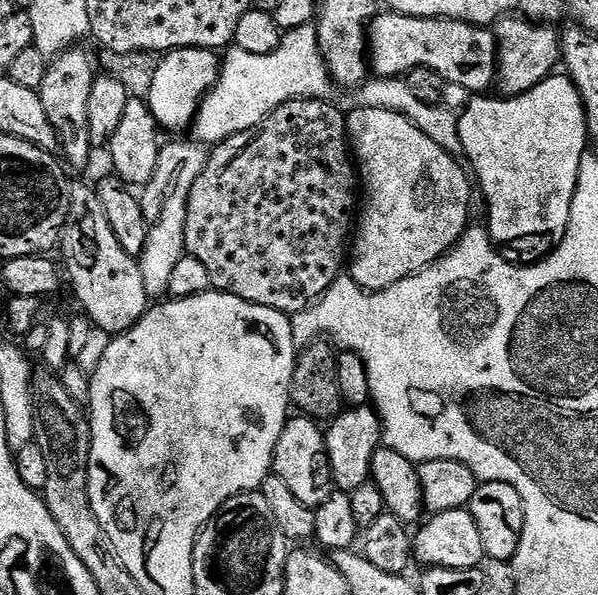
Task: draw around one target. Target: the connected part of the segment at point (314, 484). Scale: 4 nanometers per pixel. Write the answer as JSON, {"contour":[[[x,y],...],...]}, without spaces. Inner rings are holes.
{"contour":[[[295,415],[287,420],[285,431],[281,431],[281,439],[277,439],[273,473],[284,481],[293,495],[297,495],[297,499],[301,499],[301,503],[314,510],[325,503],[331,493],[336,492],[329,467],[327,439],[320,422],[306,415]]]}

